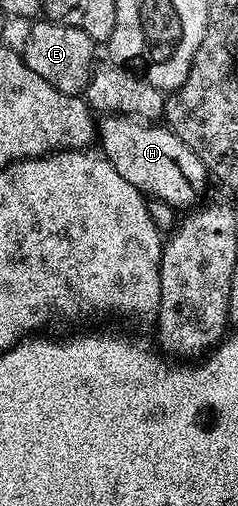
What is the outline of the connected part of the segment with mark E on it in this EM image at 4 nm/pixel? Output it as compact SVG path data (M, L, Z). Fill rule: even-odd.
M38 19L26 33L26 46L21 46L22 58L40 75L40 79L48 79L52 87L65 93L81 94L90 82L90 74L94 72L96 43L91 37L75 25L65 25L63 21Z

